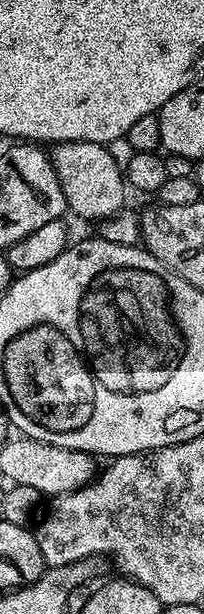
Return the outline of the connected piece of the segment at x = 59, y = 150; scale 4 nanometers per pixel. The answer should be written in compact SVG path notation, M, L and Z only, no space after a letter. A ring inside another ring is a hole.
M74 140L54 145L49 155L57 170L65 202L72 213L75 211L83 220L98 222L109 219L124 207L123 199L126 198L127 192L129 193L128 185L125 183L125 172L113 162L107 146Z

